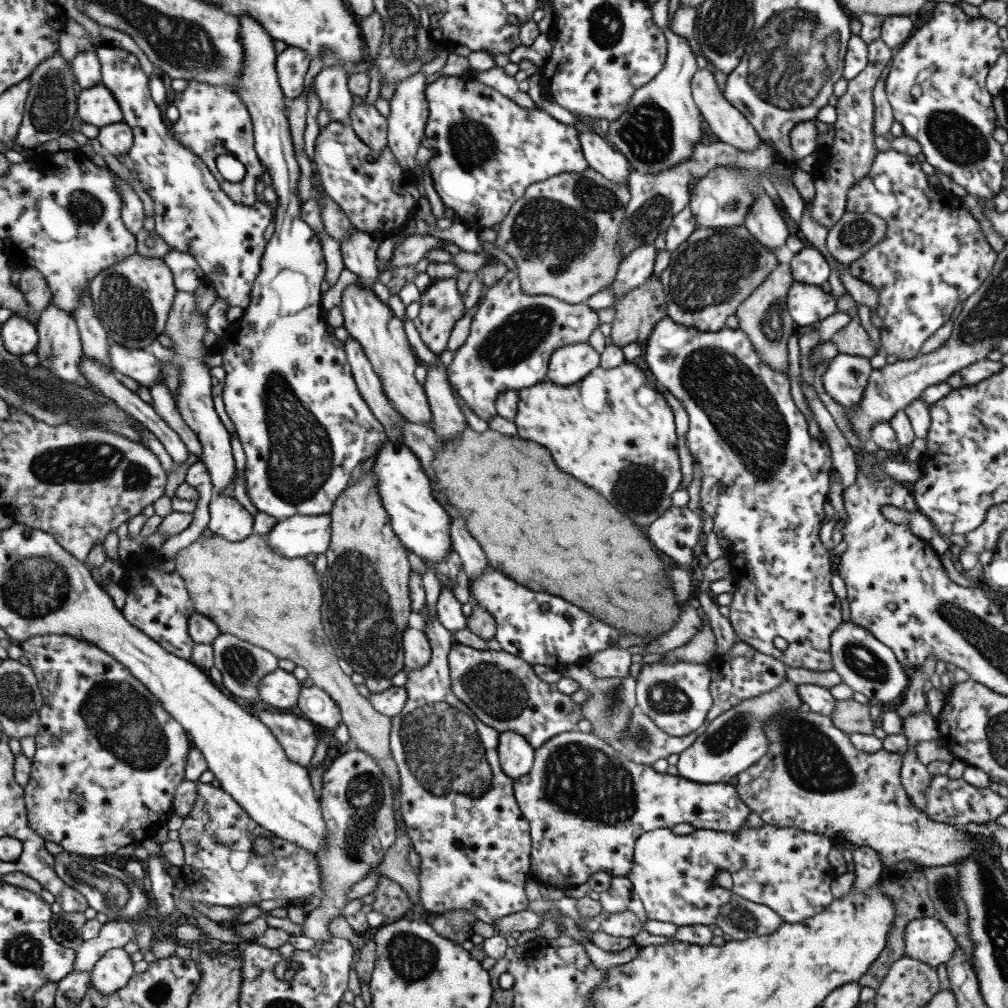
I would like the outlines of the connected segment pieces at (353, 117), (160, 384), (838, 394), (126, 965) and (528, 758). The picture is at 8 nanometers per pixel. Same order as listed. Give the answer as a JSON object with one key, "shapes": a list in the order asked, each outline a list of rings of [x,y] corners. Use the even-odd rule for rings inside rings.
{"shapes":[[[[363,98],[363,103],[360,105],[353,104],[349,114],[349,125],[357,133],[358,138],[365,142],[375,152],[383,152],[387,146],[387,118],[380,115],[374,105],[369,105],[366,99]]],[[[161,379],[154,383],[149,390],[152,396],[151,405],[156,414],[159,414],[161,419],[180,435],[189,452],[196,454],[201,460],[201,442],[197,439],[195,432],[184,422],[179,410],[175,407],[175,398],[172,397],[168,387]]],[[[838,354],[828,363],[822,375],[824,390],[838,404],[855,409],[863,399],[869,375],[873,371],[871,360],[864,356]]],[[[113,948],[102,956],[90,972],[91,984],[100,994],[114,994],[135,975],[131,956],[123,948]]],[[[506,731],[499,734],[498,755],[502,770],[511,779],[524,776],[533,767],[536,749],[516,732]]]]}

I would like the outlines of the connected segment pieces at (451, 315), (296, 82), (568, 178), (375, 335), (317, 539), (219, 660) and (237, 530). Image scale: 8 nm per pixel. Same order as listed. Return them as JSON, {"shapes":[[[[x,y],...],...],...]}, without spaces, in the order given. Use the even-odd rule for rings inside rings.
{"shapes":[[[[451,273],[443,279],[433,280],[421,293],[420,311],[412,320],[423,344],[438,356],[448,350],[451,330],[466,311],[456,286],[457,280]]],[[[287,46],[277,54],[277,77],[284,99],[291,102],[300,96],[304,88],[304,76],[308,72],[311,56],[301,48]]],[[[587,167],[582,172],[562,172],[531,184],[525,190],[522,199],[512,205],[500,223],[494,245],[514,260],[522,292],[530,296],[556,297],[568,304],[586,303],[593,294],[610,288],[619,272],[623,253],[618,246],[617,234],[630,198],[628,184],[612,182],[592,168]]],[[[358,282],[346,287],[342,293],[340,308],[344,316],[344,328],[368,357],[391,405],[408,422],[432,423],[425,388],[414,377],[414,370],[420,361],[409,344],[402,320],[394,316],[391,308],[376,297],[372,288],[362,287]]],[[[294,515],[278,520],[266,538],[269,547],[286,558],[325,553],[331,541],[331,516]]],[[[219,633],[211,644],[214,653],[215,666],[222,673],[222,686],[238,698],[248,700],[248,702],[260,702],[258,696],[258,685],[262,677],[278,668],[278,660],[270,651],[255,644],[240,640],[237,636],[231,634]]],[[[214,496],[209,502],[209,528],[214,535],[238,542],[254,533],[253,516],[234,497]]]]}

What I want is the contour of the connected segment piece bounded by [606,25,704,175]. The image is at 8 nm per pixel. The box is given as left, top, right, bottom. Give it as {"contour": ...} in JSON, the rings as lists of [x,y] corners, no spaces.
{"contour":[[[668,25],[661,29],[667,38],[667,55],[662,70],[648,84],[637,88],[626,110],[609,124],[606,135],[608,142],[612,142],[616,150],[630,161],[632,170],[646,175],[662,172],[678,163],[684,163],[686,159],[691,159],[693,148],[702,140],[704,128],[691,87],[694,73],[697,71],[696,57],[685,37],[674,33]]]}

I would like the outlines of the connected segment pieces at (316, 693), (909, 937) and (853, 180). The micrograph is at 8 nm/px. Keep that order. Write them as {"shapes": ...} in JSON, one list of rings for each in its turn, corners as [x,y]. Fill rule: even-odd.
{"shapes":[[[[310,686],[300,688],[300,697],[296,701],[300,715],[317,727],[336,729],[343,723],[340,709],[322,688]]],[[[915,918],[907,922],[905,956],[920,960],[936,969],[953,957],[957,941],[952,933],[936,918]]],[[[881,38],[870,42],[867,47],[870,52],[867,65],[858,76],[848,81],[846,93],[838,97],[835,106],[837,119],[833,124],[836,131],[831,146],[830,160],[816,173],[816,195],[812,202],[810,216],[813,221],[828,229],[838,223],[838,220],[845,214],[848,191],[870,172],[878,153],[874,145],[873,90],[884,68],[890,66],[895,50],[891,49]]]]}

